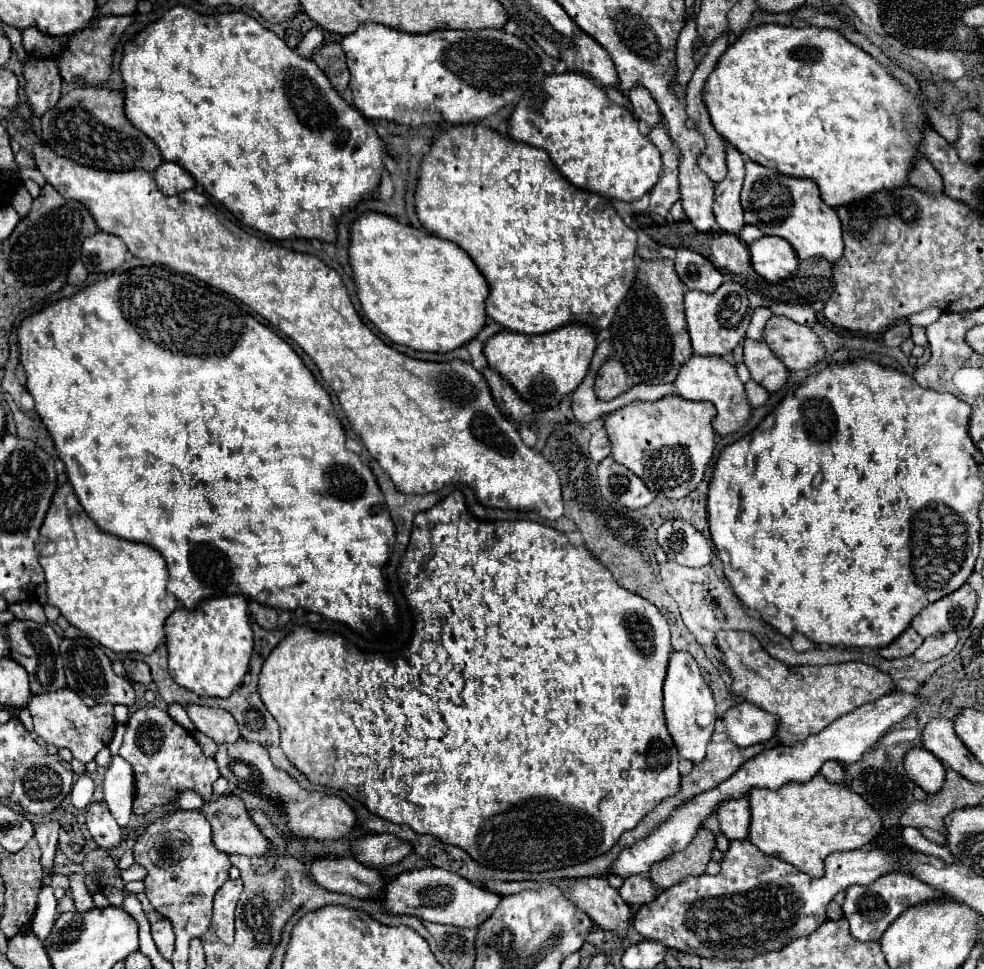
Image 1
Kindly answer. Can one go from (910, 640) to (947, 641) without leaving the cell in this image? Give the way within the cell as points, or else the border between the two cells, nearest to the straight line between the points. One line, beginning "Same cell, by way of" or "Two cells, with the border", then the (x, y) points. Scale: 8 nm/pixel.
Two cells, with the border (912, 656), (912, 654), (923, 644), (924, 638)

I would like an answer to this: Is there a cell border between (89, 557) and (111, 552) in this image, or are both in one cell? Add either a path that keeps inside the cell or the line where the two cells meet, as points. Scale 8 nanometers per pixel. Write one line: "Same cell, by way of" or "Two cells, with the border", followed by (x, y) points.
Same cell, by way of (99, 554)

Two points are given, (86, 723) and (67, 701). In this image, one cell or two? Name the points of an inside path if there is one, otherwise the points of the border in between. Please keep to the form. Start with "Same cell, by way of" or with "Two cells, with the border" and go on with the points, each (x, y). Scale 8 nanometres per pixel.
Same cell, by way of (76, 708)

